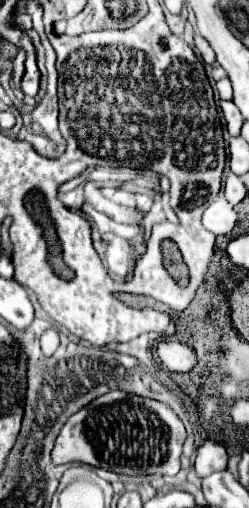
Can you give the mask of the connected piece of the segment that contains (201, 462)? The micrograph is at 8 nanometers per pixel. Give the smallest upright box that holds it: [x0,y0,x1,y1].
[195,440,229,478]

